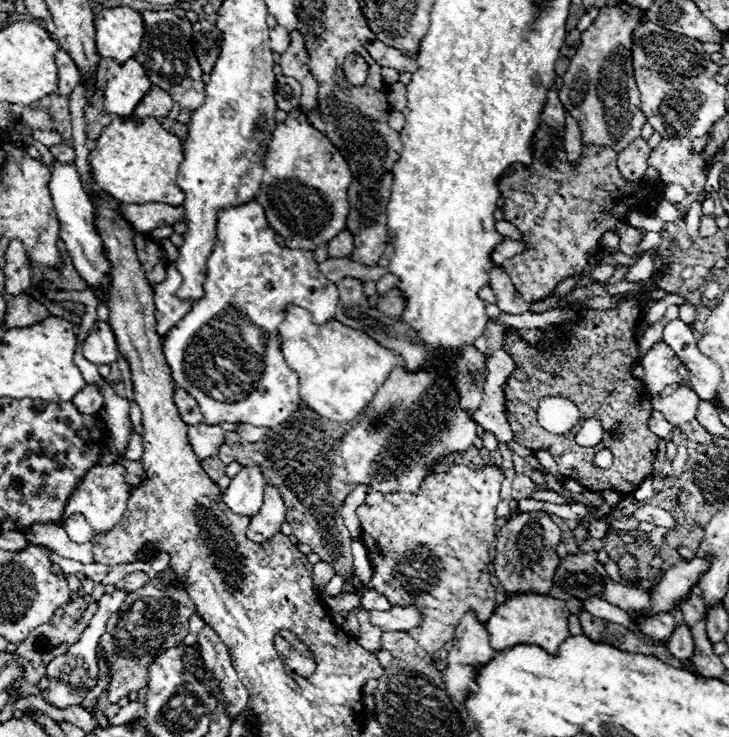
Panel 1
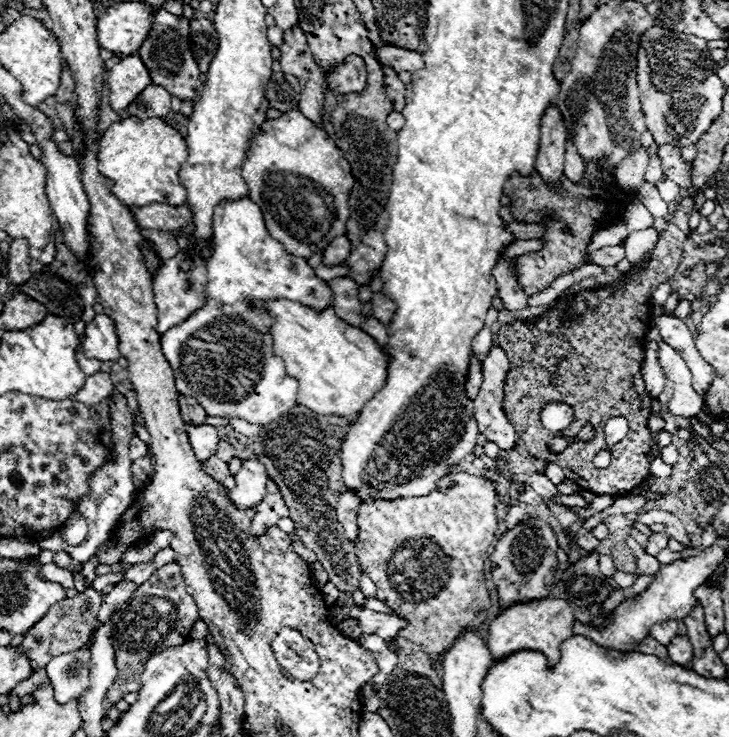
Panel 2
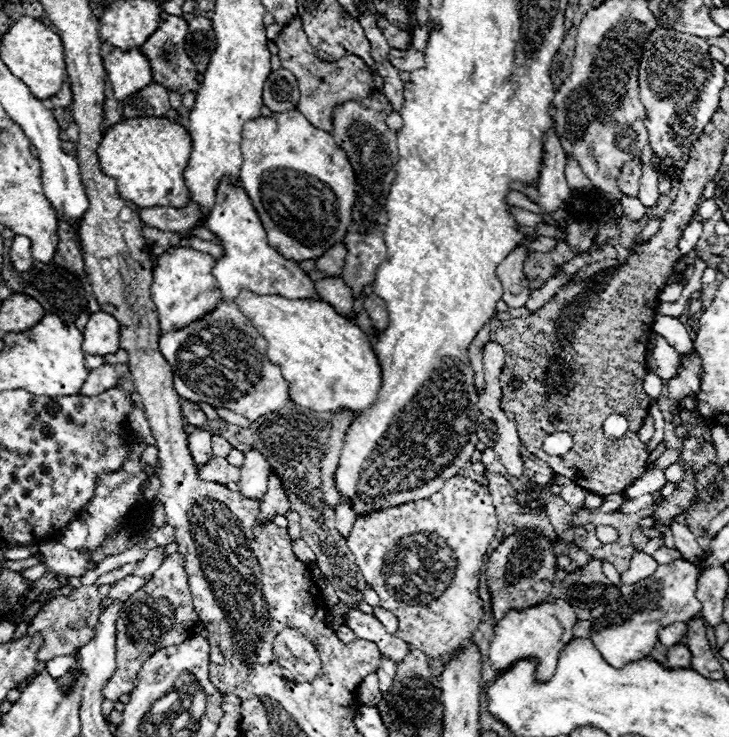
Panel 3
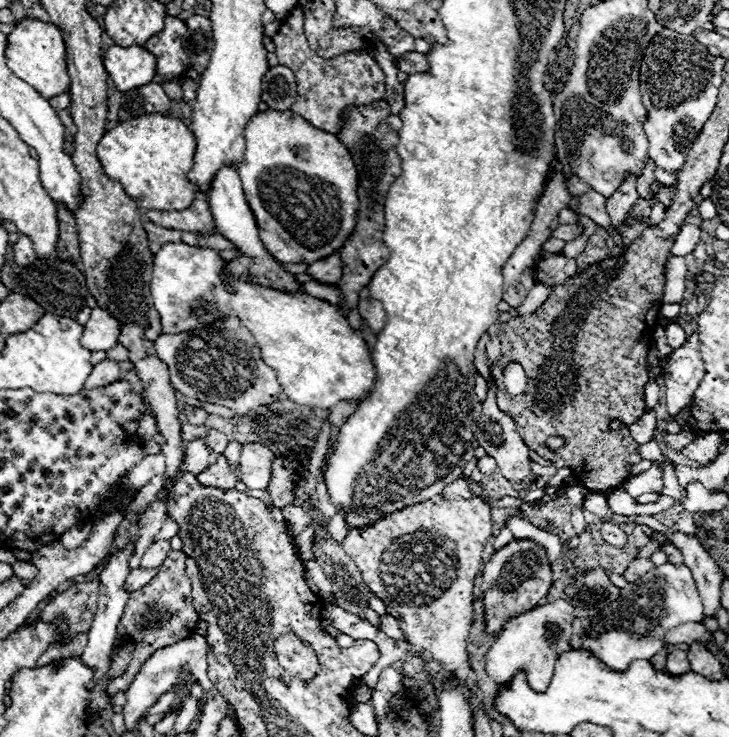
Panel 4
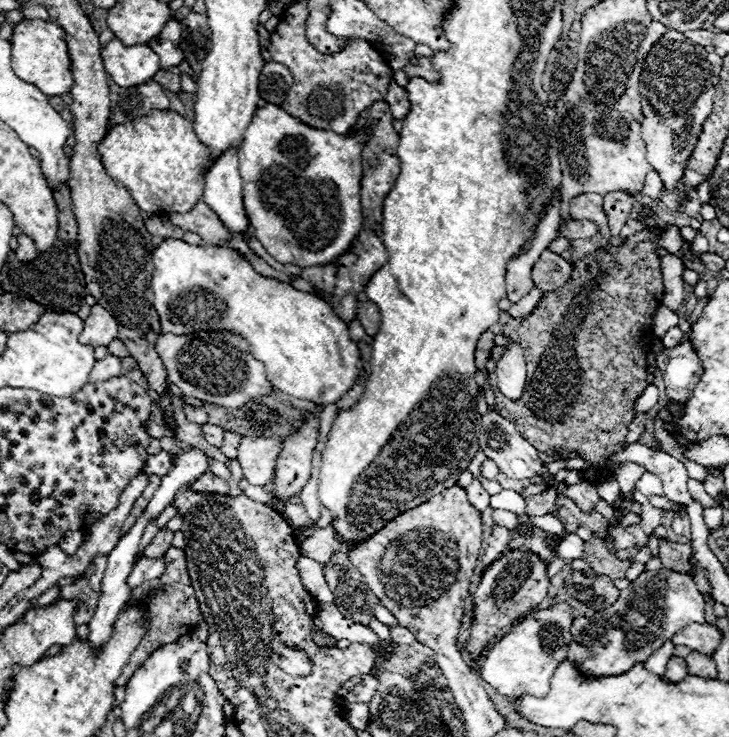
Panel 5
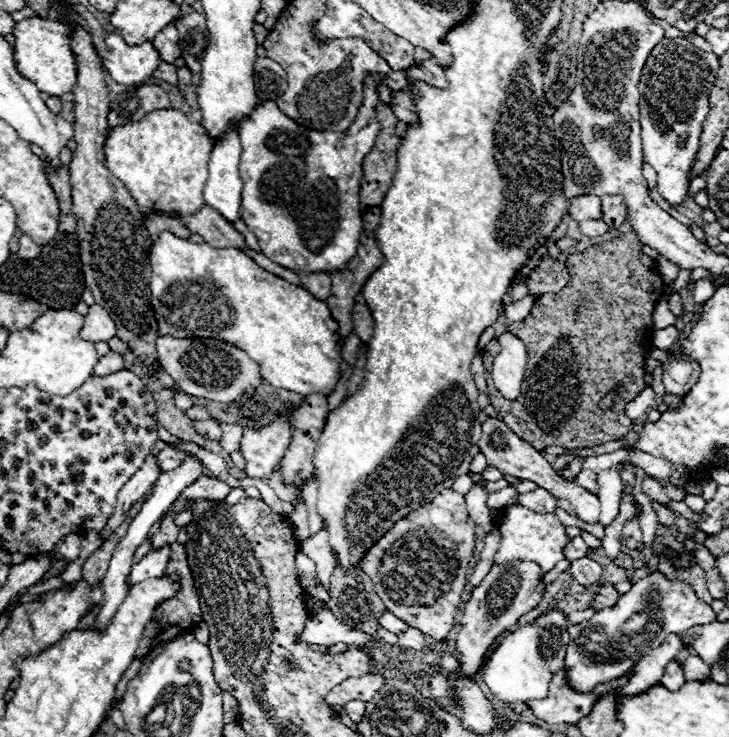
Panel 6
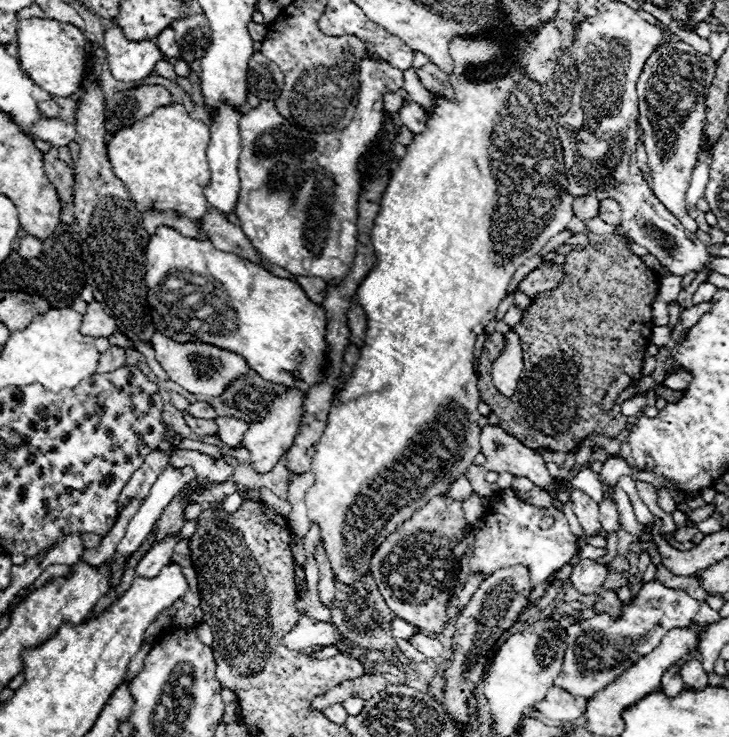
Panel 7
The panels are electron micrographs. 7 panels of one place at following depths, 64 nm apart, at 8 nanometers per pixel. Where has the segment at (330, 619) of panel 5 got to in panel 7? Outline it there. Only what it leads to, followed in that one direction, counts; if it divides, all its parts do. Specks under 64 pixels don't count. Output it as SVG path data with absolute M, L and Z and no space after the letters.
M300 616L294 630L284 636L284 646L290 646L290 650L304 652L312 646L328 646L338 640L342 640L342 636L336 632L336 626L332 622L318 622Z

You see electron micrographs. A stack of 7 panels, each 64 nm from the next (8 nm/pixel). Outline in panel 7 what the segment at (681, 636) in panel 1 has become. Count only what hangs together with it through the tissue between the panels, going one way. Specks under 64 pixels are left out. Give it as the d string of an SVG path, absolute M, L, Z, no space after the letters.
M670 668L670 670L662 676L660 690L666 692L668 698L674 698L676 694L682 692L682 678L680 678L680 672L678 672L676 668Z

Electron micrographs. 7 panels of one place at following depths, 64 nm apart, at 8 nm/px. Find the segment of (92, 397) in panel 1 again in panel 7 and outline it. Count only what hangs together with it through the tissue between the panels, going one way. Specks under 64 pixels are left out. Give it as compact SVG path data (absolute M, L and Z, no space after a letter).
M110 346L110 348L100 356L98 374L112 372L112 370L116 370L118 366L124 366L124 364L126 364L126 350L120 348L120 346Z

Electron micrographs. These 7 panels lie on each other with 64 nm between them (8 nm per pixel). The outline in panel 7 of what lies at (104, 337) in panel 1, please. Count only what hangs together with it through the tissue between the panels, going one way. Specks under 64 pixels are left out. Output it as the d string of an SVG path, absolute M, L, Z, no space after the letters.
M92 300L92 302L88 304L88 308L86 308L86 314L84 314L80 332L82 332L84 336L94 336L94 338L106 336L106 338L108 338L108 336L112 336L112 334L116 332L116 322L114 322L114 318L110 318L110 316L104 312L104 308L102 308L100 302Z

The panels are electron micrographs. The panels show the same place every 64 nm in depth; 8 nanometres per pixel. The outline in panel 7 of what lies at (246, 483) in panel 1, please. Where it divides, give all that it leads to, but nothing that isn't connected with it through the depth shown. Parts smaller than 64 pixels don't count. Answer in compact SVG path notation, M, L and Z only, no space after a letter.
M288 388L284 394L276 396L268 408L268 414L260 422L252 422L248 432L244 434L244 446L250 450L250 462L256 472L270 472L274 464L290 450L294 436L298 434L302 422L302 406L304 406L304 392L298 388Z

